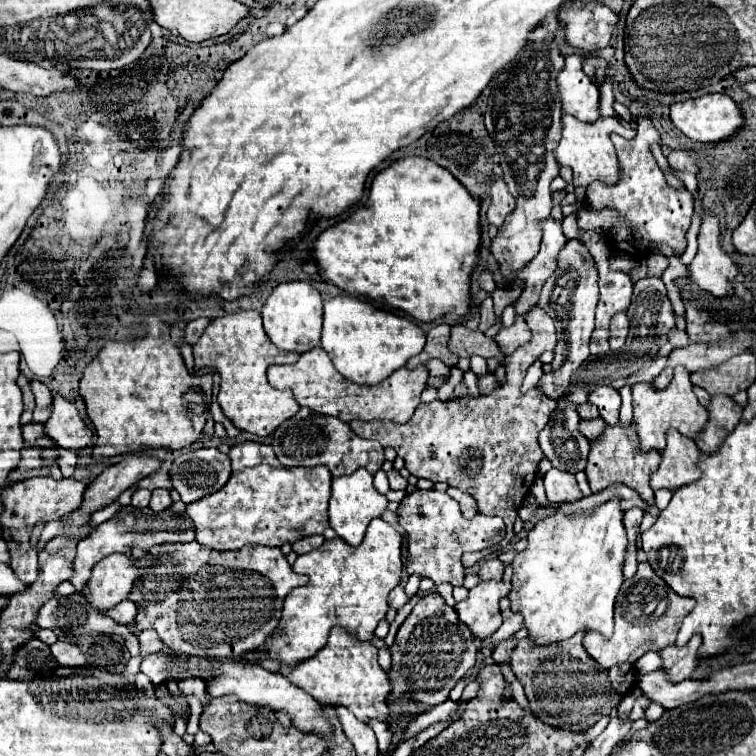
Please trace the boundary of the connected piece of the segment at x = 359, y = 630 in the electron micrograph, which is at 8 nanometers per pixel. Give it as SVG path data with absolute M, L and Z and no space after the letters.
M375 518L369 524L367 534L359 546L349 546L341 538L333 538L325 540L317 550L299 554L293 570L297 574L307 574L309 584L295 588L285 598L281 624L261 646L269 650L267 658L261 658L257 650L247 652L245 658L267 666L269 672L277 672L279 660L297 664L321 650L327 642L329 630L335 624L353 632L359 640L371 640L373 630L389 610L387 596L401 580L401 542L403 536L389 522L385 522L383 518Z

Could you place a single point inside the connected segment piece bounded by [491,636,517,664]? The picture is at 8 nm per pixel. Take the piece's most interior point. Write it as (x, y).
(502, 651)

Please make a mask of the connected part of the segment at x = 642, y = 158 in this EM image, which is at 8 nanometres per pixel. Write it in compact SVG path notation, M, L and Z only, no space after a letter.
M643 116L637 120L637 136L631 140L625 140L619 134L611 134L611 142L617 150L619 160L619 182L609 186L603 182L593 182L587 188L587 206L589 208L617 208L621 212L621 218L611 226L611 238L617 242L633 240L639 246L649 246L653 242L667 242L673 246L675 254L683 254L687 240L685 234L691 226L691 214L693 214L693 196L687 190L675 190L665 182L665 176L661 168L657 166L651 144L661 144L661 136L657 134L657 128L653 126L651 118Z

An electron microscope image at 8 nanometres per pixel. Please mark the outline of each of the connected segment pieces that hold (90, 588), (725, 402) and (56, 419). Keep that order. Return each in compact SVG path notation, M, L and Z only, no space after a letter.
M109 554L93 568L85 594L89 596L89 602L103 612L123 602L131 594L137 578L139 568L133 558L125 554Z
M725 394L711 396L711 402L709 402L707 410L709 410L709 422L703 426L703 432L697 434L697 438L695 438L697 448L703 454L709 454L709 452L717 450L717 446L723 442L723 438L741 420L741 412L743 412L743 408L739 404L735 404Z
M53 396L53 414L45 422L45 434L51 436L57 446L79 450L91 444L93 432L81 420L77 406L63 396Z

